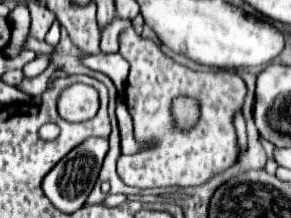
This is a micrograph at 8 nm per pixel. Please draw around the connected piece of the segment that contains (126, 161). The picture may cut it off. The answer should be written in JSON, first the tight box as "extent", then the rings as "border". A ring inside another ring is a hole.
{"extent":[118,27,246,189],"border":[[[132,27],[122,31],[120,35],[120,51],[130,59],[130,75],[128,75],[125,95],[128,111],[133,119],[134,131],[138,141],[156,139],[158,145],[154,149],[142,151],[138,155],[120,155],[118,159],[118,175],[122,181],[130,187],[148,189],[148,187],[194,187],[208,183],[214,175],[234,167],[240,163],[240,145],[234,129],[234,117],[236,113],[242,113],[244,97],[246,97],[246,83],[232,71],[192,71],[174,59],[166,57],[164,51],[152,41],[142,35],[138,35]],[[176,97],[190,97],[196,99],[200,106],[200,117],[198,123],[189,130],[179,130],[174,123],[172,115],[172,103]]]}

